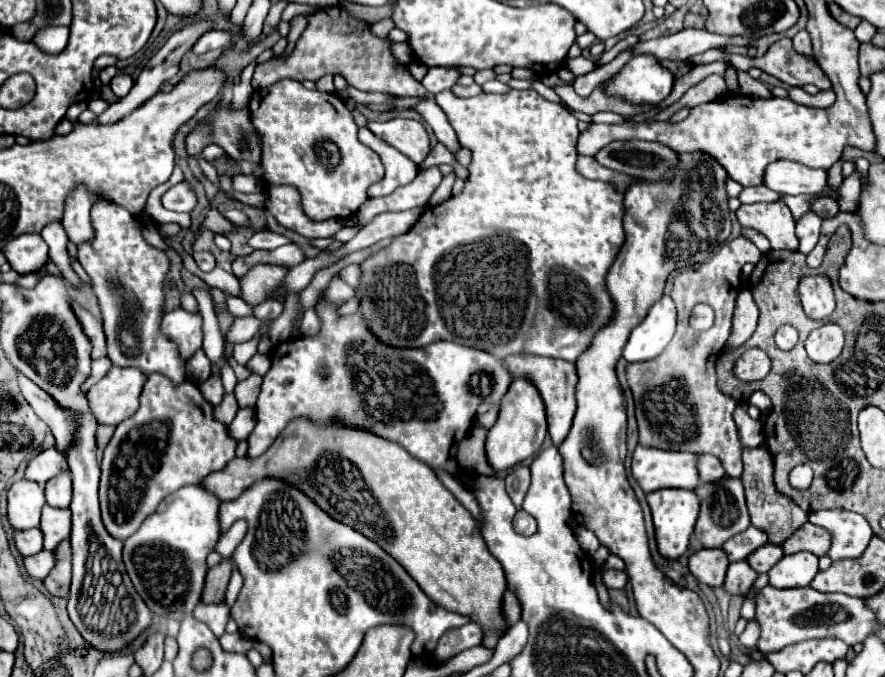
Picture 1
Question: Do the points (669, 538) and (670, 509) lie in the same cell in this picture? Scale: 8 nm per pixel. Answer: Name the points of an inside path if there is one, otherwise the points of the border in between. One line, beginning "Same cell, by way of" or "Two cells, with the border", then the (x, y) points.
Same cell, by way of (673, 524)

